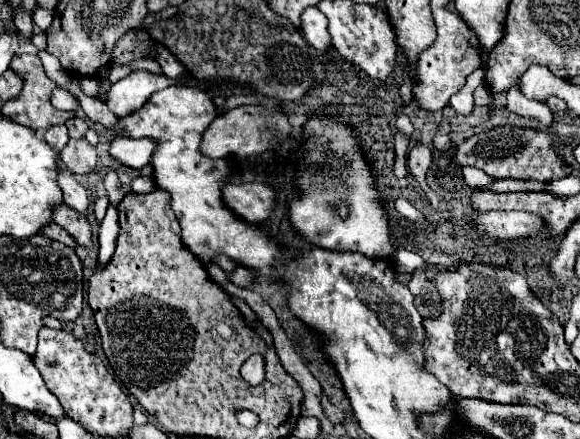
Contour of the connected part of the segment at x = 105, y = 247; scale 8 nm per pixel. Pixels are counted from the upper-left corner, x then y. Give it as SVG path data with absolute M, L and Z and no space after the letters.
M109 203L107 215L105 215L105 219L101 221L101 227L99 227L99 253L97 253L97 265L99 265L99 267L107 265L109 259L113 257L117 235L119 235L117 207Z

